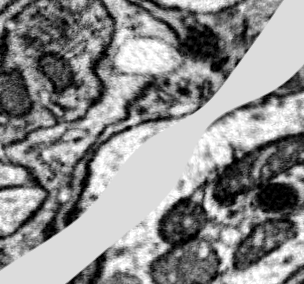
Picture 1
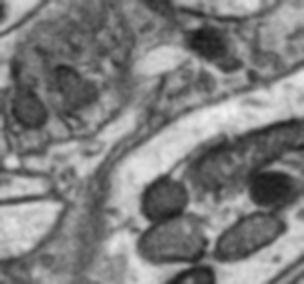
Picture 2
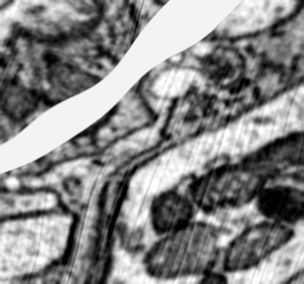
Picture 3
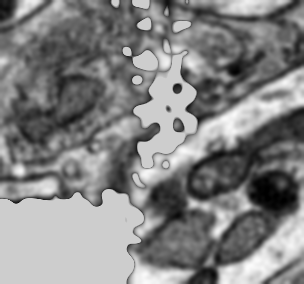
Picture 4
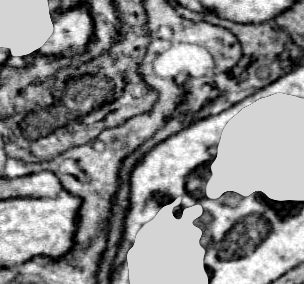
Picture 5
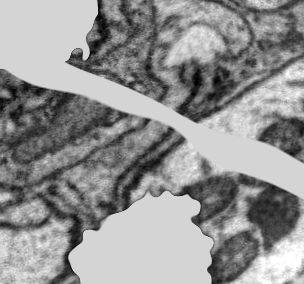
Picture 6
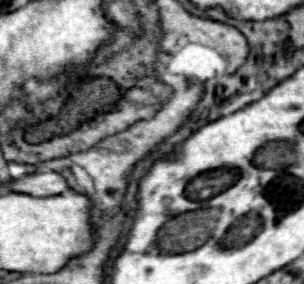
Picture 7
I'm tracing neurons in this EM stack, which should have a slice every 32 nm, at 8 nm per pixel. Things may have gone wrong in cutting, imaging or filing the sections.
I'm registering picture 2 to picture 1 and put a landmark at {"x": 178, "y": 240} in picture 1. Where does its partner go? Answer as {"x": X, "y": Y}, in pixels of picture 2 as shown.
{"x": 159, "y": 218}

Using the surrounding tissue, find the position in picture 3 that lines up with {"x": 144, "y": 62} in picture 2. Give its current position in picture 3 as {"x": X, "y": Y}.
{"x": 155, "y": 84}

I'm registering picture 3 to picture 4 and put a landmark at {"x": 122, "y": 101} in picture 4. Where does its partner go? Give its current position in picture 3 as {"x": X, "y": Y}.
{"x": 143, "y": 117}

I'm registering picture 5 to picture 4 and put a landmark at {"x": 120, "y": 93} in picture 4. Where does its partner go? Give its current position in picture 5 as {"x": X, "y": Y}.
{"x": 131, "y": 92}

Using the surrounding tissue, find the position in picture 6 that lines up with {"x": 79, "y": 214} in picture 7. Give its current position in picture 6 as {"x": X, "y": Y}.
{"x": 69, "y": 235}

